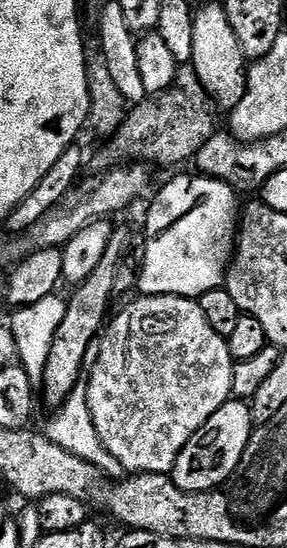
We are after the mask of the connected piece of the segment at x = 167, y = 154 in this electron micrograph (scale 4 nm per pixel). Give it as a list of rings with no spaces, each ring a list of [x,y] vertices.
[[[185,67],[177,74],[177,80],[167,91],[146,96],[130,108],[125,121],[114,137],[108,138],[97,153],[93,165],[100,171],[108,171],[126,163],[154,163],[181,165],[185,160],[196,158],[199,150],[213,138],[217,121],[201,110],[207,94],[201,80],[192,68]]]

